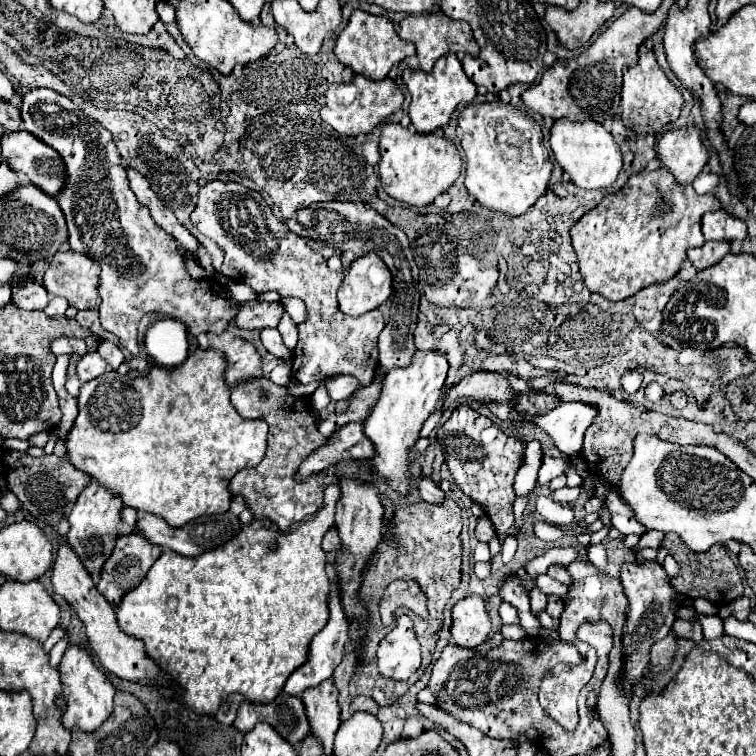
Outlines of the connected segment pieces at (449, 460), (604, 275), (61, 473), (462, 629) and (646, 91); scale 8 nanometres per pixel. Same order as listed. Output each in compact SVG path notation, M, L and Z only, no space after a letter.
M461 403L451 417L437 429L437 443L443 447L443 457L449 473L463 495L473 499L493 521L497 533L507 533L515 523L513 501L515 501L515 473L521 467L525 441L517 435L507 435L495 421Z
M655 169L633 173L617 193L605 195L603 201L597 207L585 211L585 215L569 231L585 287L609 301L621 301L649 285L669 281L685 261L685 251L705 243L701 233L701 217L703 213L715 209L721 209L721 203L713 193L697 195L693 185L677 185L673 175L667 171Z
M3 451L3 463L7 469L7 481L17 495L23 511L29 511L35 519L51 525L59 535L67 533L67 513L73 509L79 493L89 485L91 477L75 469L69 459L57 455L43 455L33 459L19 451Z
M469 595L455 603L453 611L451 637L459 647L475 649L491 633L491 619L485 609L485 601L479 595Z
M651 49L639 51L639 63L635 67L625 67L623 71L623 91L621 91L621 107L623 107L623 123L633 133L657 133L671 121L675 121L681 113L683 97L681 91L665 77L659 69L655 53Z

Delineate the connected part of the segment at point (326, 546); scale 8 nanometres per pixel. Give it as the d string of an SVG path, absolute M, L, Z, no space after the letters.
M331 527L323 537L323 551L333 553L333 551L337 551L337 547L341 547L341 539L337 539L337 529Z

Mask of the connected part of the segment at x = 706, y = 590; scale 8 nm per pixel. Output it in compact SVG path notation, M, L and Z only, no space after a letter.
M667 533L663 543L661 543L669 554L673 555L675 561L679 563L680 571L679 575L671 577L671 585L687 595L687 597L703 597L707 601L711 601L713 605L721 607L721 605L727 605L729 601L737 599L743 595L743 583L741 583L741 575L737 571L737 567L733 565L733 561L730 556L721 547L713 547L713 549L705 553L695 553L683 543L677 535L673 533Z

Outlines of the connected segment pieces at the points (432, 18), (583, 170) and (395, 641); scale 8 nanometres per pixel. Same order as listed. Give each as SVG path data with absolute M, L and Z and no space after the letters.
M429 13L429 15L409 15L399 23L399 37L405 41L411 41L417 49L417 57L421 61L423 71L431 71L435 61L447 53L459 53L467 51L469 43L473 41L473 33L469 23L465 21L453 21L443 13Z
M557 119L551 127L549 145L553 149L555 161L563 167L565 173L569 173L571 181L581 189L605 189L613 185L623 165L619 145L613 141L611 133L595 121L573 123L569 119Z
M407 615L395 619L395 627L379 643L379 671L393 681L407 681L421 665L421 645L417 643L413 621Z

